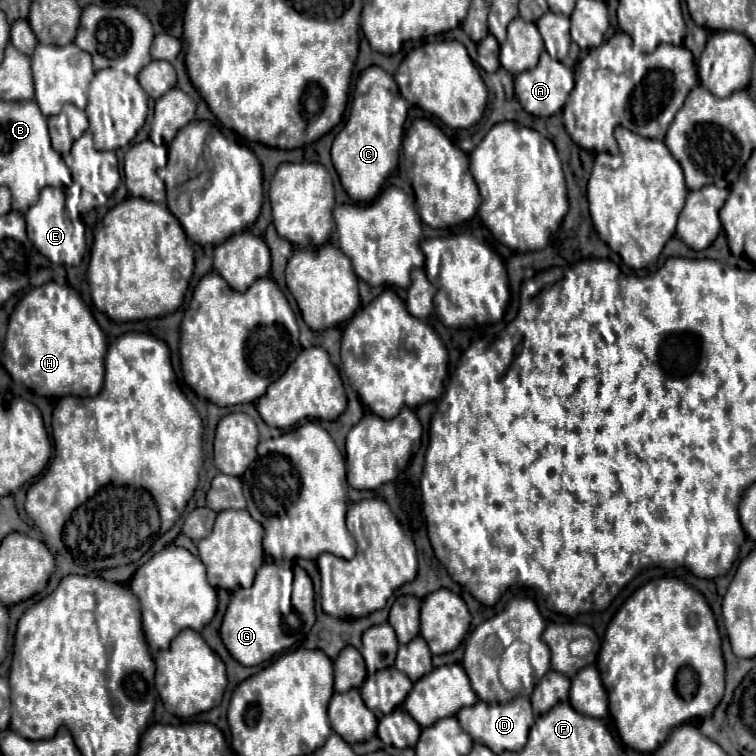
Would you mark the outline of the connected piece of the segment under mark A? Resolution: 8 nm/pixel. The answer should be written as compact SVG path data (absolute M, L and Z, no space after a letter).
M544 51L534 69L528 69L528 71L522 71L522 73L516 75L514 87L516 87L516 97L518 97L520 105L528 113L532 113L536 117L550 117L564 107L570 91L574 89L574 71L568 65L564 65L562 61L554 61Z

